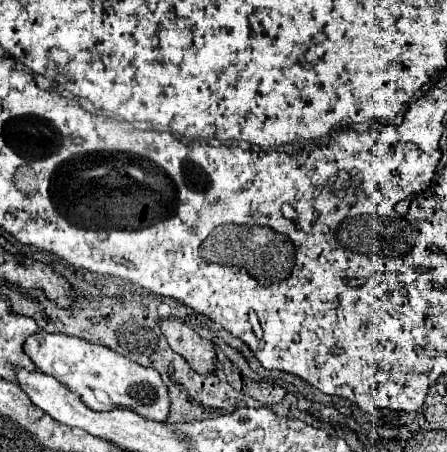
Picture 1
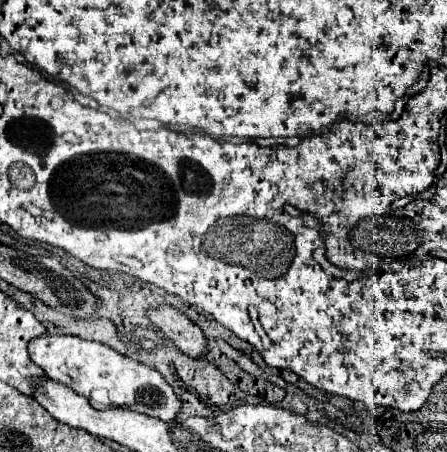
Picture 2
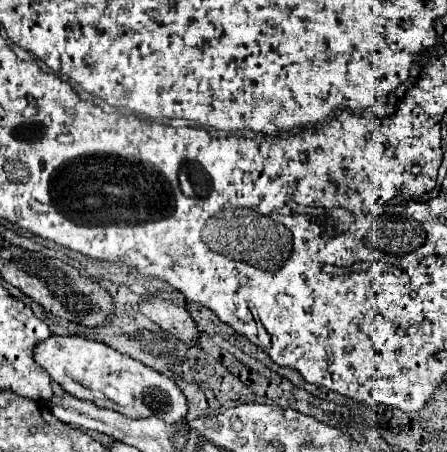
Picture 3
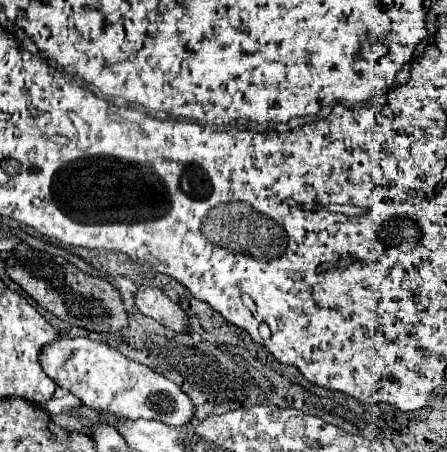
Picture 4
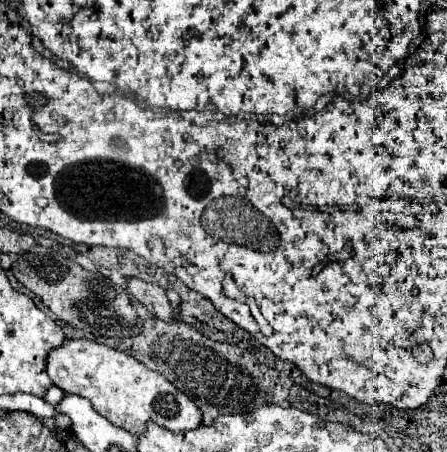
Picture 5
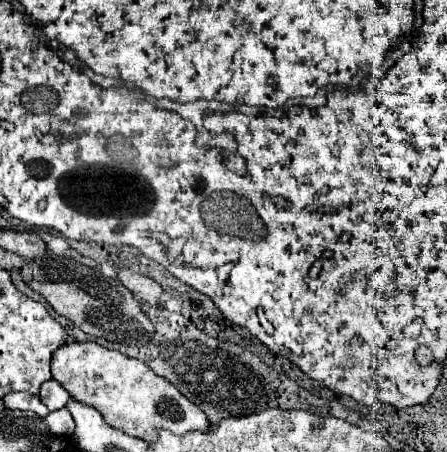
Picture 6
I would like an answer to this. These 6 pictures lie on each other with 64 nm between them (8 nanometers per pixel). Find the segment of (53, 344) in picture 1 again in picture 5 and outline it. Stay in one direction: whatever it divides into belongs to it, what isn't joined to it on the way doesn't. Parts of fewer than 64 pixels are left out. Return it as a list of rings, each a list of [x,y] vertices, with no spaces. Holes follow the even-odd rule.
[[[86,338],[64,340],[58,348],[52,348],[46,358],[46,372],[58,388],[90,400],[100,416],[132,434],[140,432],[150,420],[176,432],[198,428],[202,424],[202,412],[198,406],[162,374],[148,370],[136,358],[120,350]]]

